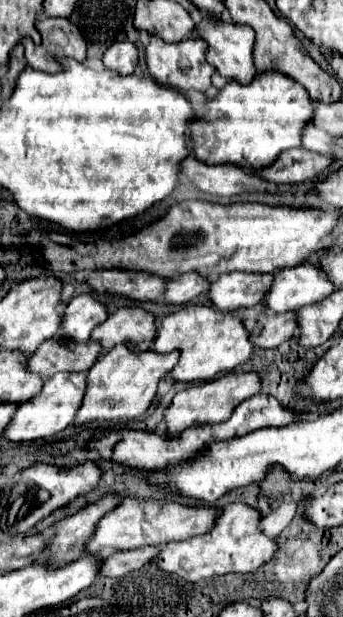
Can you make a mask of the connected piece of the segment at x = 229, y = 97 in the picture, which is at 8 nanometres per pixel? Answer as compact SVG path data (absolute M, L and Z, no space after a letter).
M259 73L253 83L239 85L229 81L213 99L205 101L209 119L193 121L191 133L195 157L203 163L231 163L237 167L271 167L287 149L301 147L301 135L313 121L313 103L297 81L279 73Z

